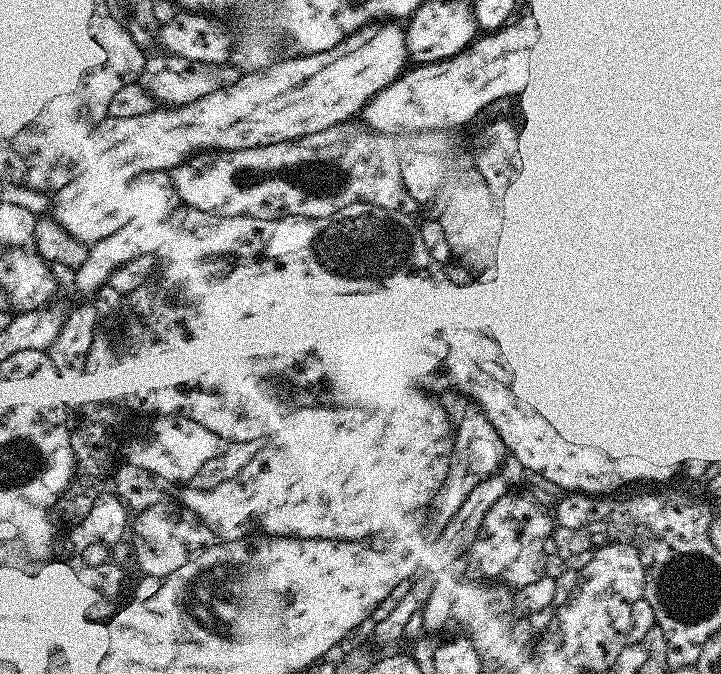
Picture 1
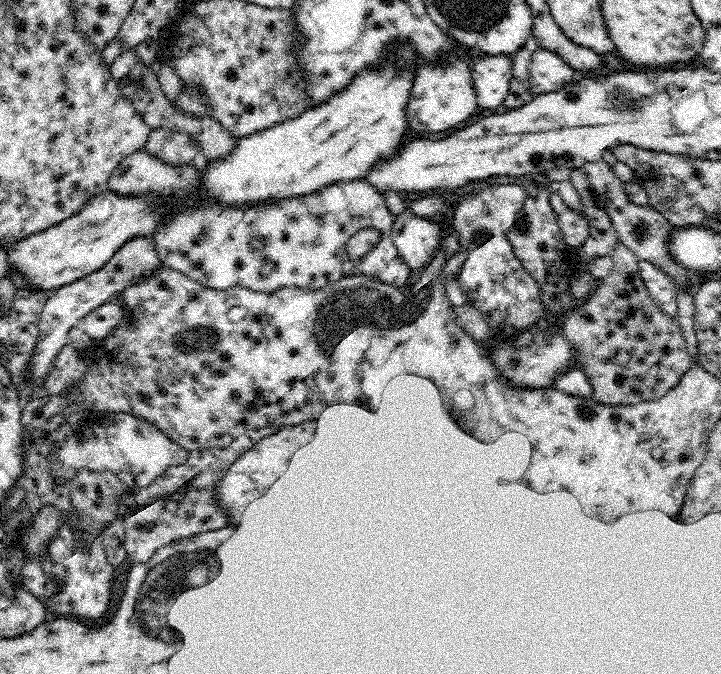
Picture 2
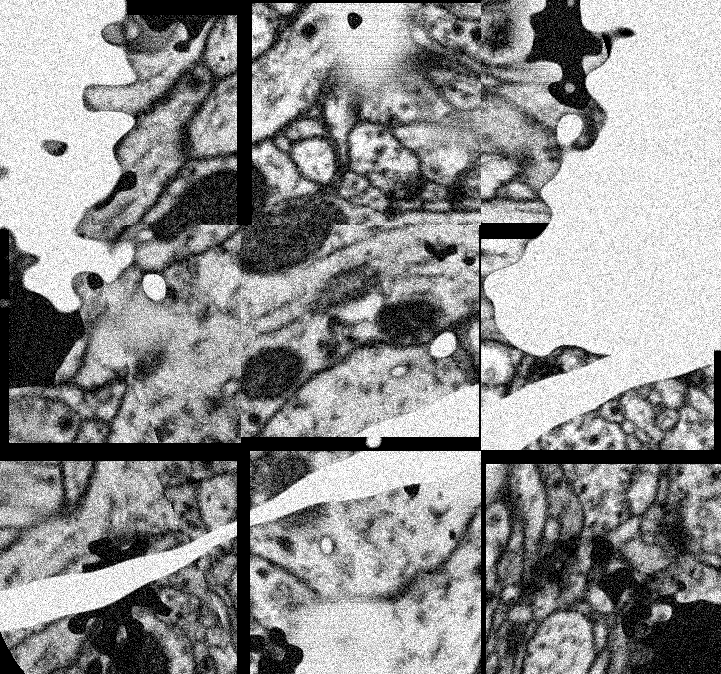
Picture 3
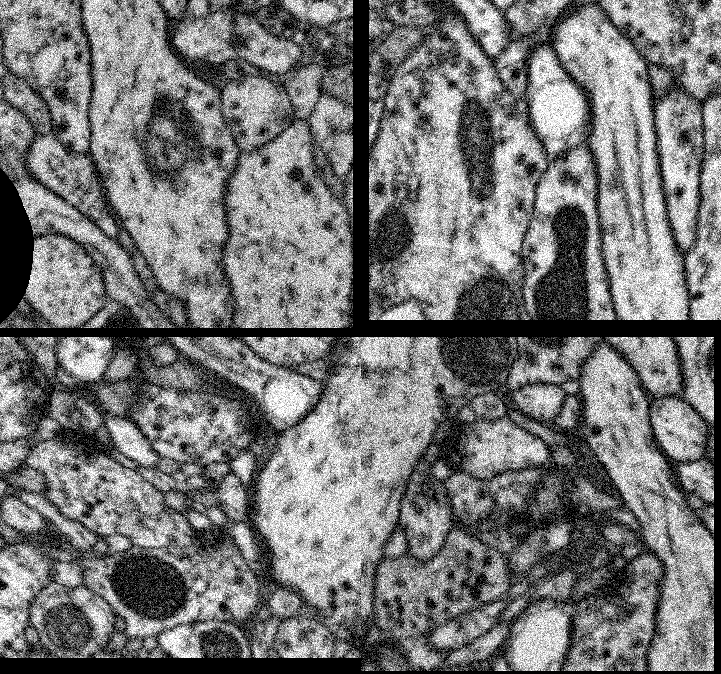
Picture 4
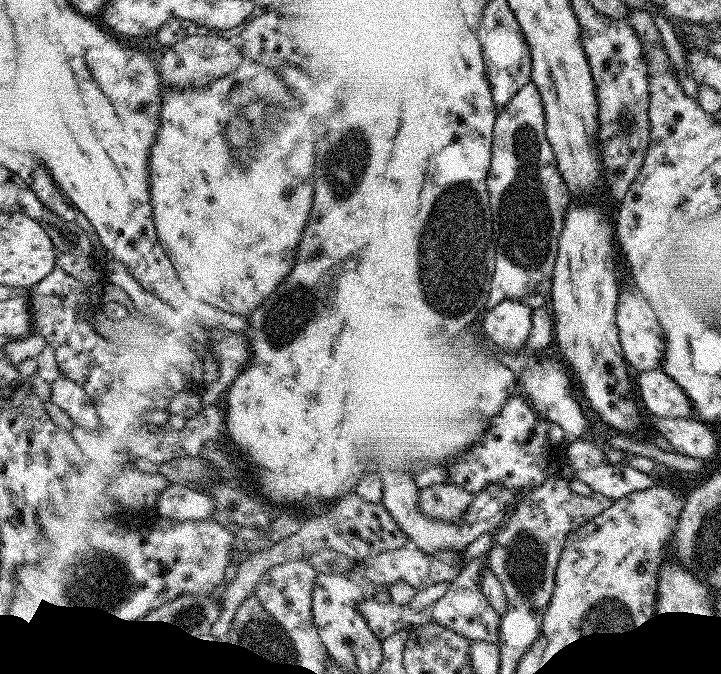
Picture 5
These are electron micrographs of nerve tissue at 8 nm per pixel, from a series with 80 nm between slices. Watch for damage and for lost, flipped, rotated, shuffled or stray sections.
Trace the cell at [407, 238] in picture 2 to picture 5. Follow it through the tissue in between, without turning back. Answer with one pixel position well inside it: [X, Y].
[509, 326]

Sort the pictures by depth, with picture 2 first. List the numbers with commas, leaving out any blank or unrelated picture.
2, 1, 4, 3, 5

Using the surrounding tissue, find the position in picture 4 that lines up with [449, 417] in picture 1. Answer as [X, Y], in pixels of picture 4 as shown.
[328, 367]

